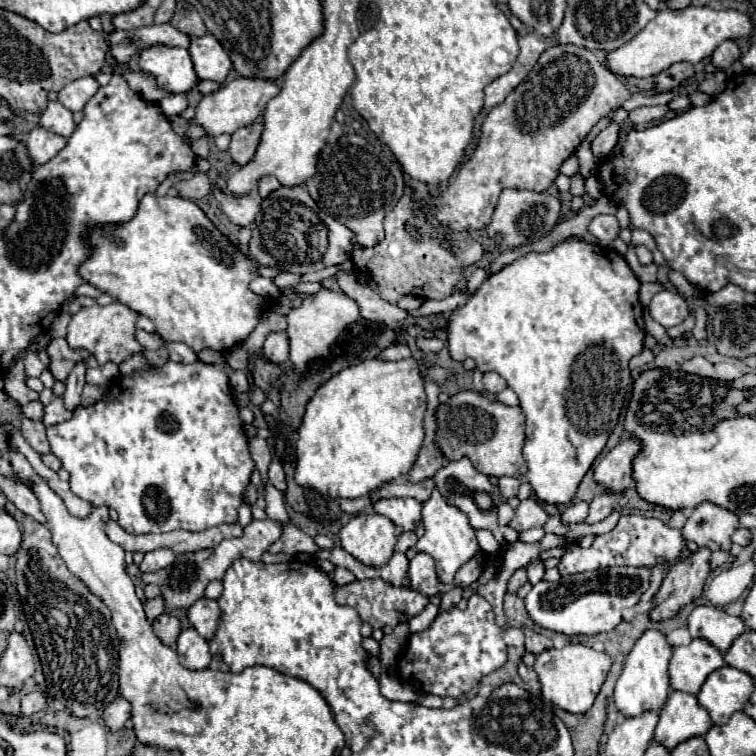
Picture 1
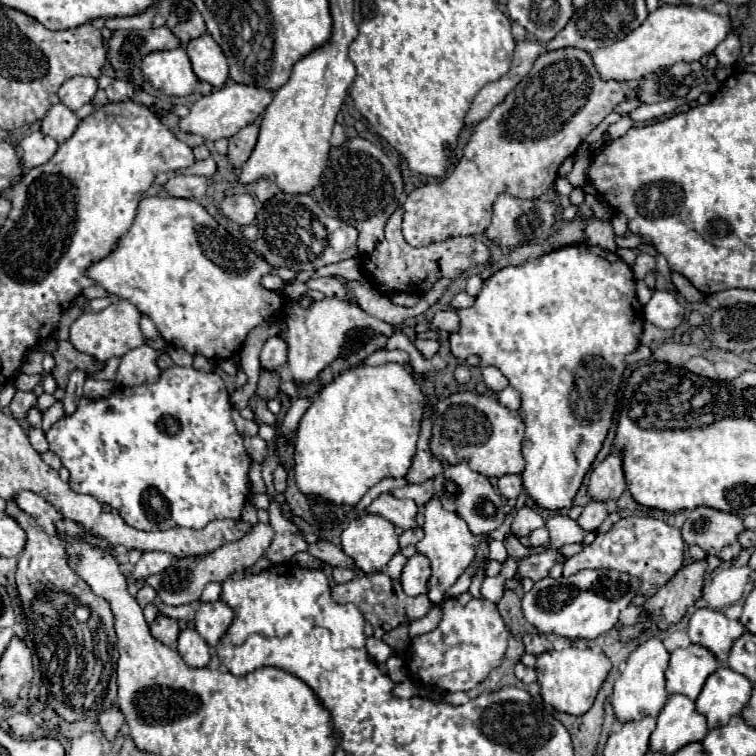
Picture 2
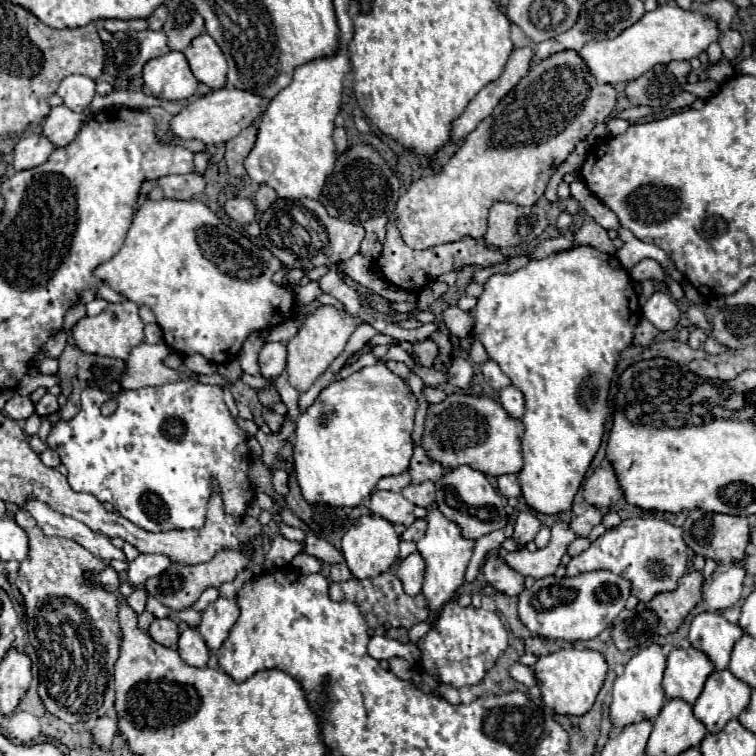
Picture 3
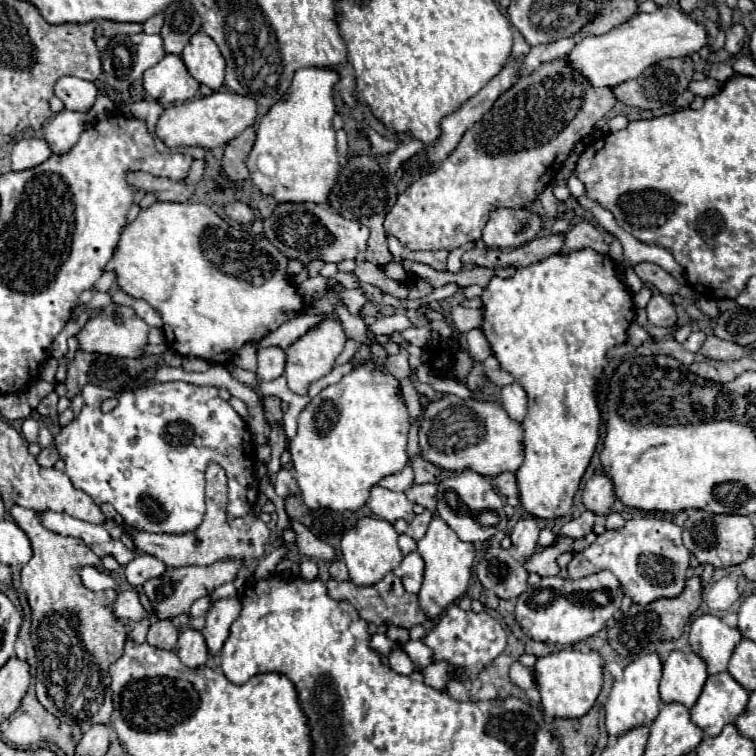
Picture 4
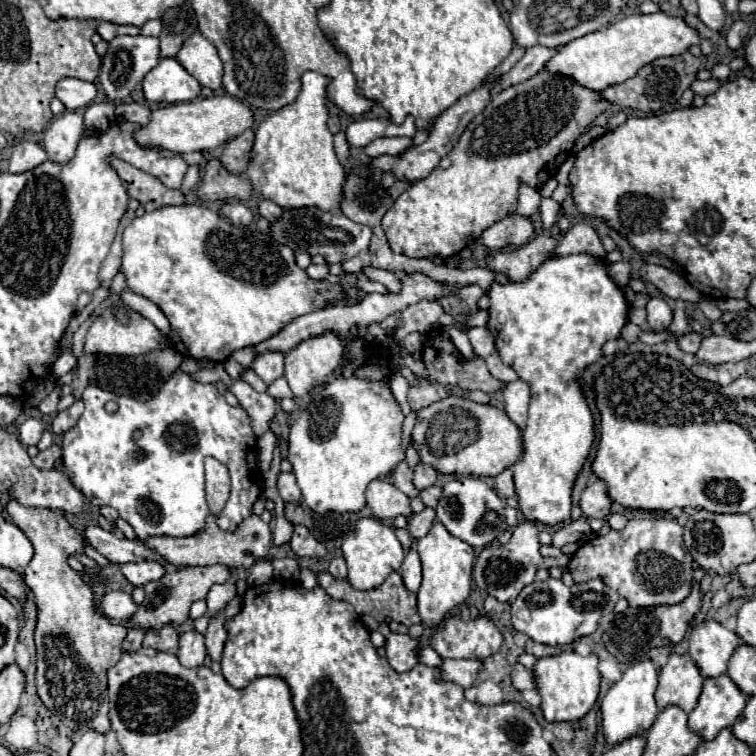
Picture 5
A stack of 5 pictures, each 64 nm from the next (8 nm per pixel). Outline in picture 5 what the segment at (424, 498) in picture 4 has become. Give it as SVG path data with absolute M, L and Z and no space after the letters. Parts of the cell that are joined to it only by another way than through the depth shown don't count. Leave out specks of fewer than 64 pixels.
M432 486L432 488L426 488L426 490L422 490L422 502L428 506L428 508L436 508L436 504L438 504L438 500L440 500L440 496L442 496L442 488L438 488L438 486Z

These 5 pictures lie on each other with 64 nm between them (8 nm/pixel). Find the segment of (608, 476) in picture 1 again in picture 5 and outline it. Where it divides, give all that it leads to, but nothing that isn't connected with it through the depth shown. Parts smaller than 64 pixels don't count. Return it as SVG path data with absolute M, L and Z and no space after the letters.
M592 478L586 486L586 490L582 492L580 498L580 508L582 508L582 516L588 520L600 518L604 520L610 514L610 498L606 494L606 484L598 478Z

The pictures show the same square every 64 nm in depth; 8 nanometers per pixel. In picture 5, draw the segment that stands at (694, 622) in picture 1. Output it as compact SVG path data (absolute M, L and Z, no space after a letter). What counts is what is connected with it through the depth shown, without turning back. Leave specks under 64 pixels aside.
M708 620L692 630L688 654L704 678L718 678L726 672L728 660L740 644L742 640L736 632L726 630L720 622Z

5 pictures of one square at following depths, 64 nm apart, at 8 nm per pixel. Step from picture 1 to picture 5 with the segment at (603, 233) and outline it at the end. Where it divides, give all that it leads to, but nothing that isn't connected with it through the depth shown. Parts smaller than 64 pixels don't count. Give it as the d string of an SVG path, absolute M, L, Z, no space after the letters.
M584 222L572 226L562 236L558 246L552 250L552 256L568 256L568 254L592 254L602 260L606 258L606 250L604 250L598 234L594 232L592 226L588 226Z

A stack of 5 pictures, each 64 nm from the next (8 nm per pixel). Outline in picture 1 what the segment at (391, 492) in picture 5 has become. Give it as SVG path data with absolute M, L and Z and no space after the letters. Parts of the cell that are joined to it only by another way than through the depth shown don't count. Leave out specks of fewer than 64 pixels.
M384 498L378 500L372 510L376 514L382 514L390 518L396 526L402 526L404 530L414 530L420 522L420 510L422 504L412 498Z

